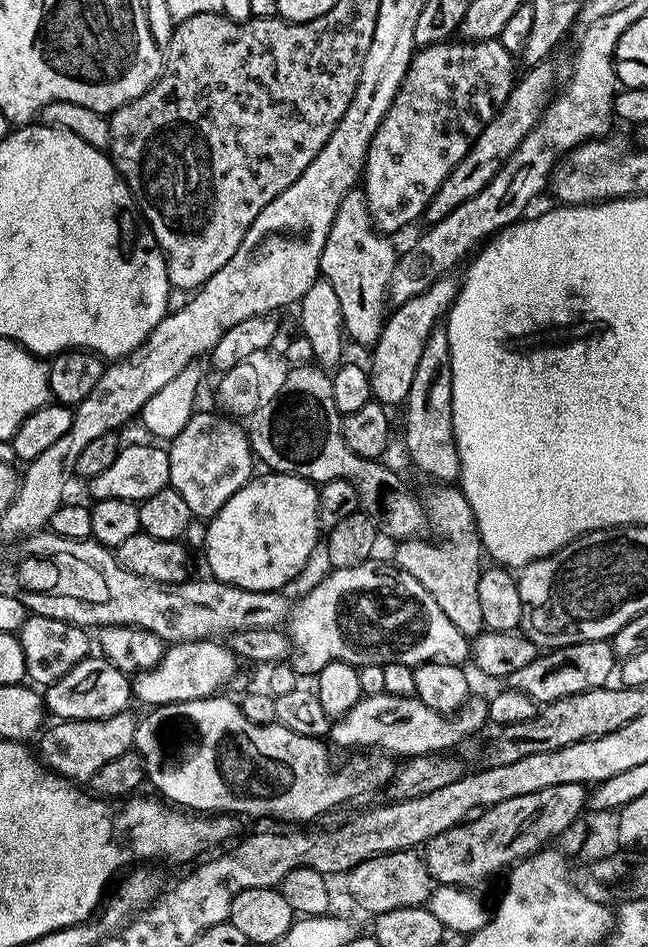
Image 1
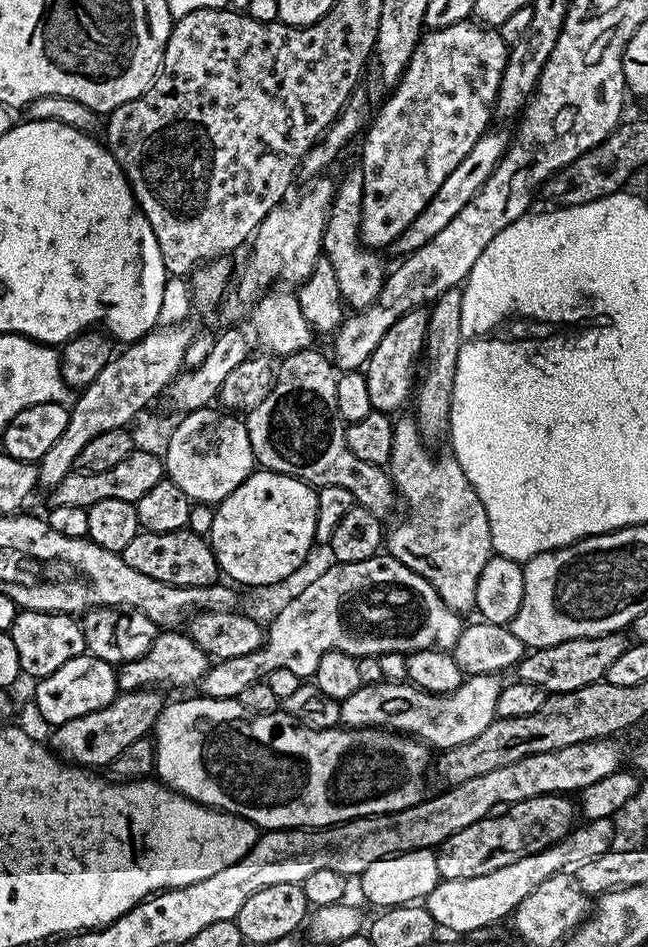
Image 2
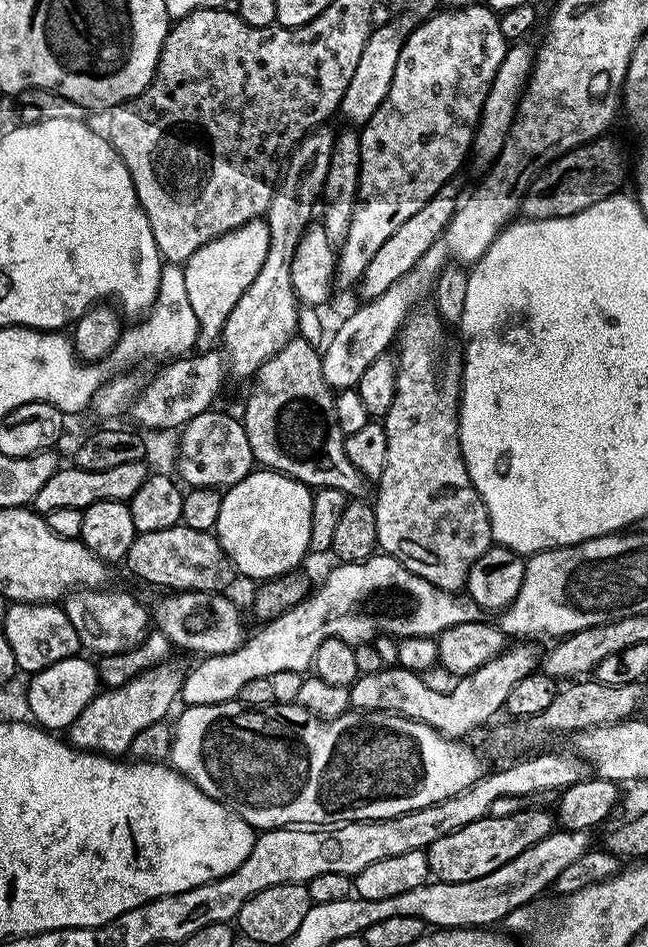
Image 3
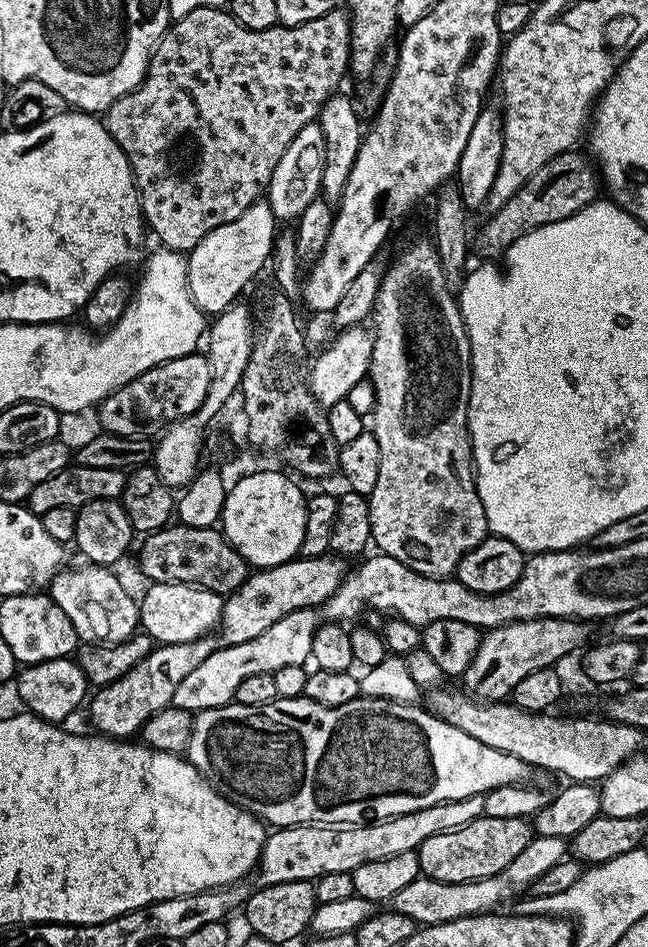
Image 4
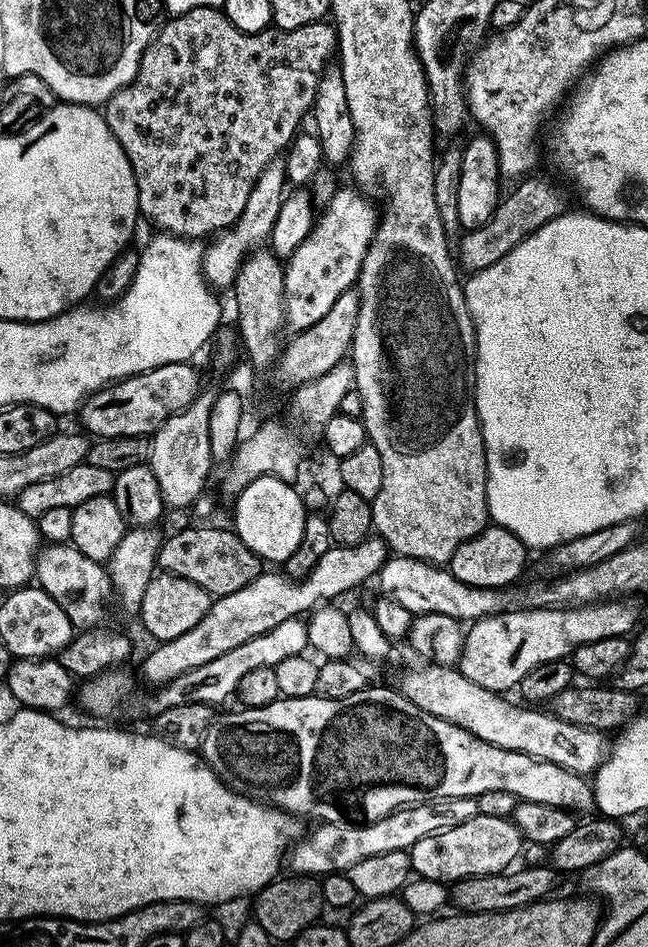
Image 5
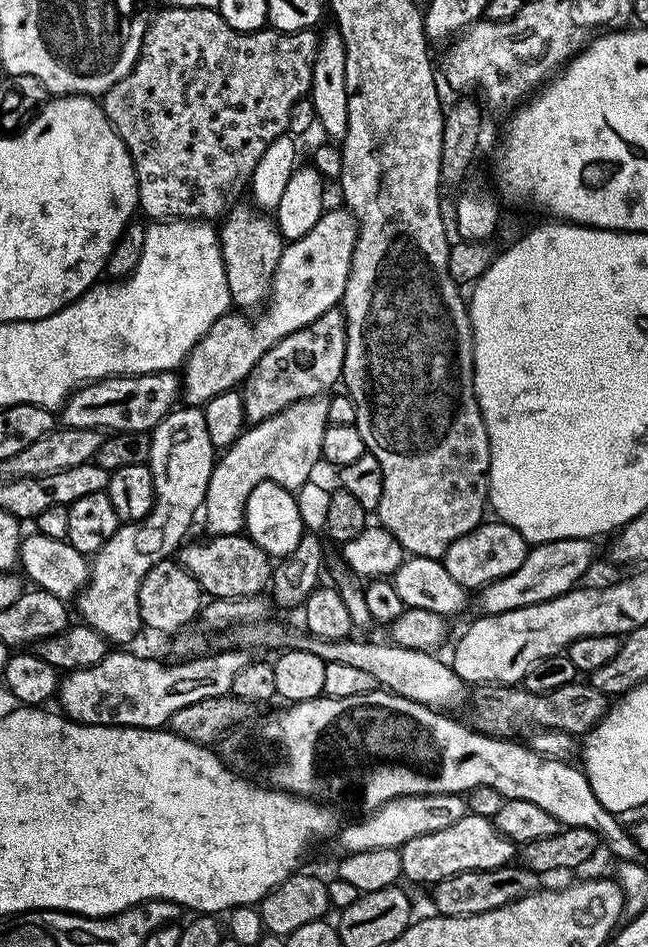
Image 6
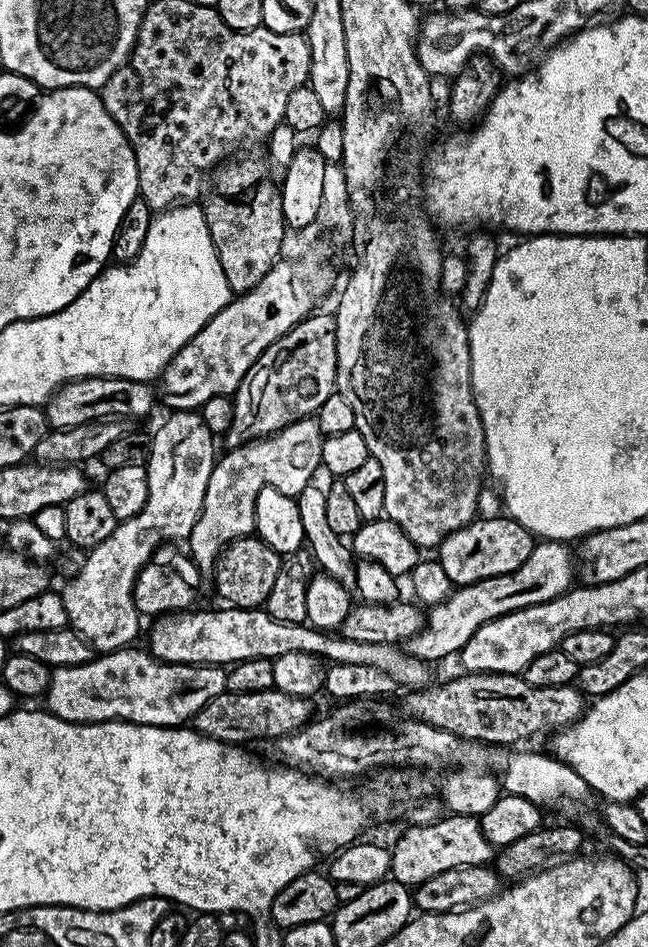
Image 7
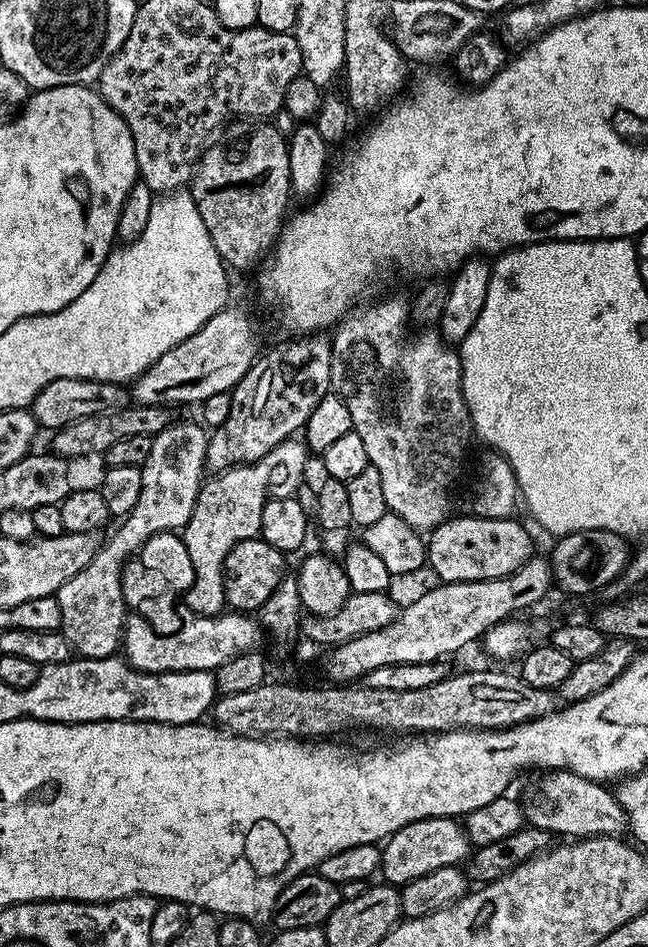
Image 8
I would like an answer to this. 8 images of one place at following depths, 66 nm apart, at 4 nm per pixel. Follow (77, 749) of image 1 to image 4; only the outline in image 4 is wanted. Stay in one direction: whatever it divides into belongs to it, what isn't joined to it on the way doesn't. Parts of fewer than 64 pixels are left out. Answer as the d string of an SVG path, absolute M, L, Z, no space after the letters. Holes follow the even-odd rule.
M209 634L194 642L178 642L153 647L152 653L142 658L142 662L134 666L134 670L118 678L118 682L95 689L91 697L91 700L93 699L92 724L96 727L93 729L102 736L135 737L152 715L158 714L175 701L178 682L188 677L197 666L202 666L202 662L206 662L206 658L210 658L210 654L216 651L218 647L216 638L215 635Z

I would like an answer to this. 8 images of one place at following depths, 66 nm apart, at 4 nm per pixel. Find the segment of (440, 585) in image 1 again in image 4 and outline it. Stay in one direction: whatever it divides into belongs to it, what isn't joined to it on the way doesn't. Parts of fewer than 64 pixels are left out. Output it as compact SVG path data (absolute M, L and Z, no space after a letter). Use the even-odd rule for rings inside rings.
M420 240L417 244L410 245L393 264L389 263L385 267L384 277L376 298L375 320L376 332L374 328L374 335L371 337L370 379L376 391L376 405L370 417L370 431L374 434L374 438L378 438L378 450L382 450L382 466L378 474L378 486L374 486L374 490L368 495L372 544L380 547L377 549L383 555L402 562L418 574L448 578L455 573L464 555L484 541L484 537L489 535L489 530L486 522L486 510L482 506L482 498L478 498L476 489L476 470L472 463L472 435L468 432L468 407L472 389L472 351L468 341L468 331L460 313L460 301L457 293L446 282L436 249L429 241L427 244L426 241Z

